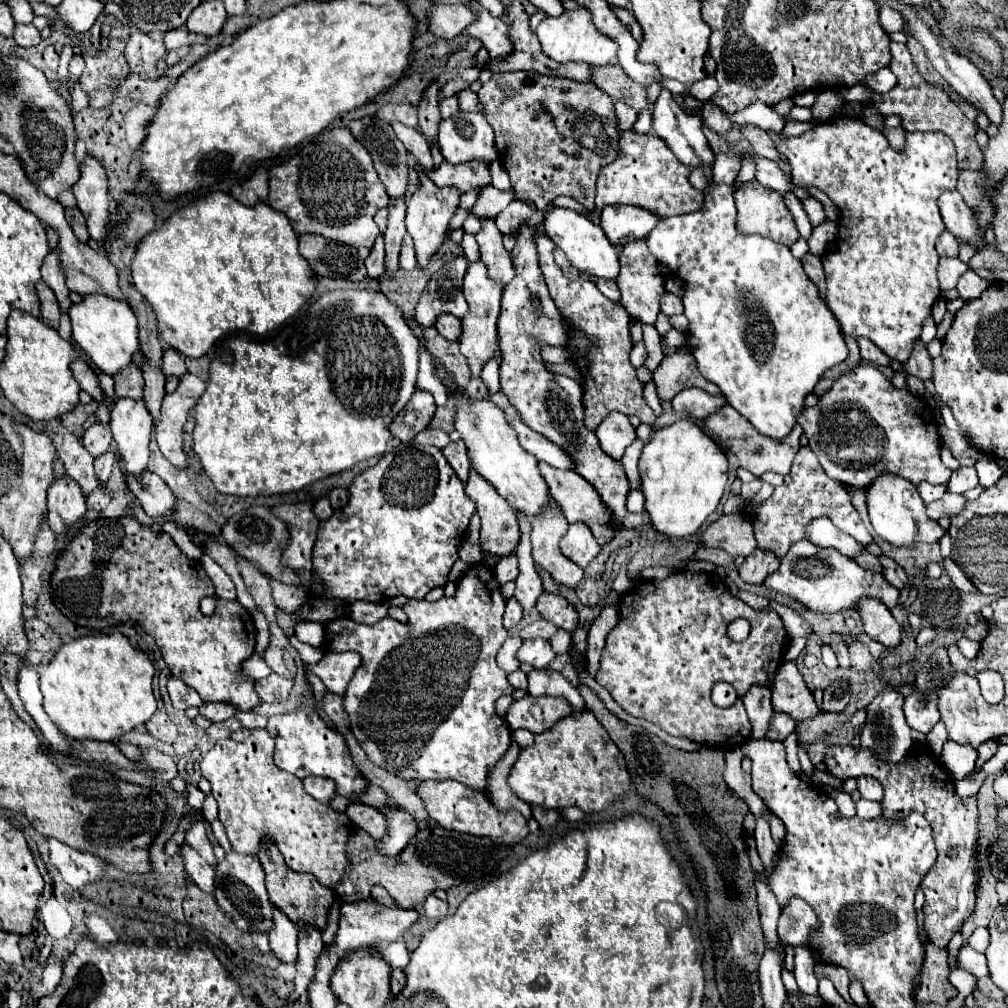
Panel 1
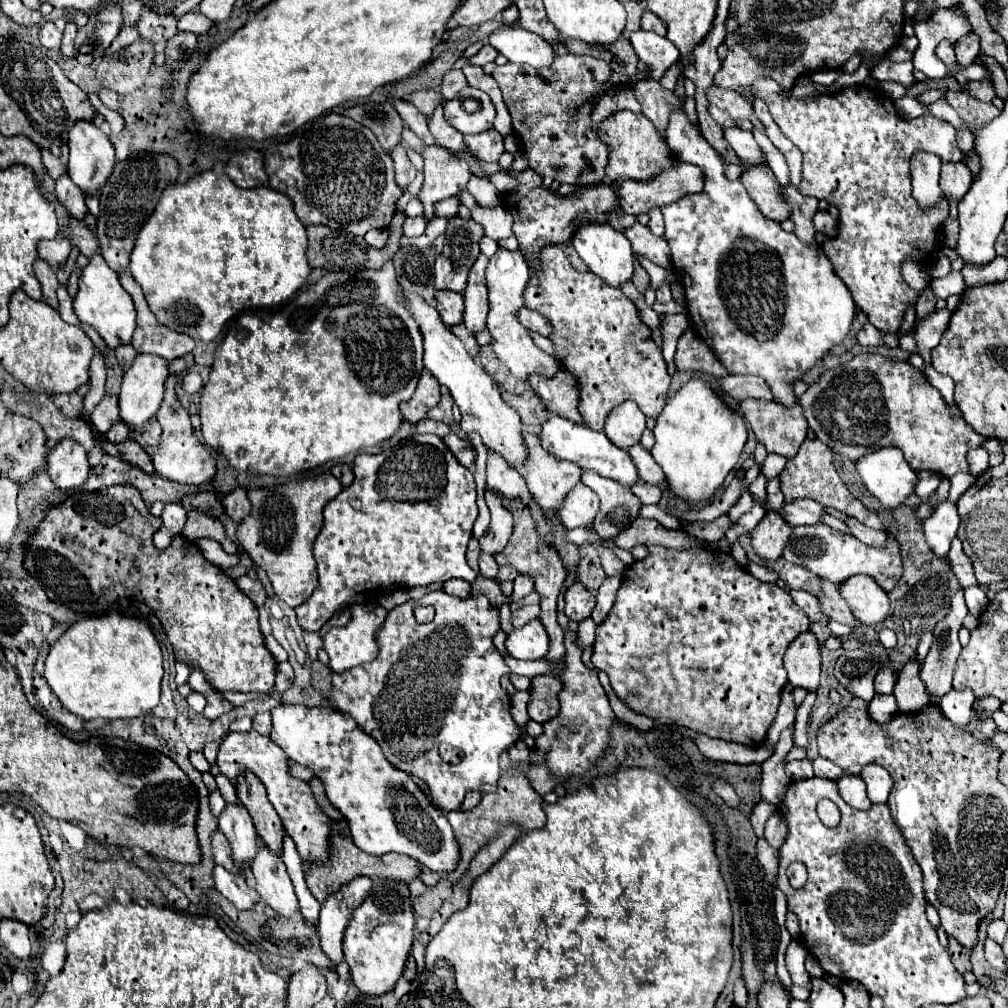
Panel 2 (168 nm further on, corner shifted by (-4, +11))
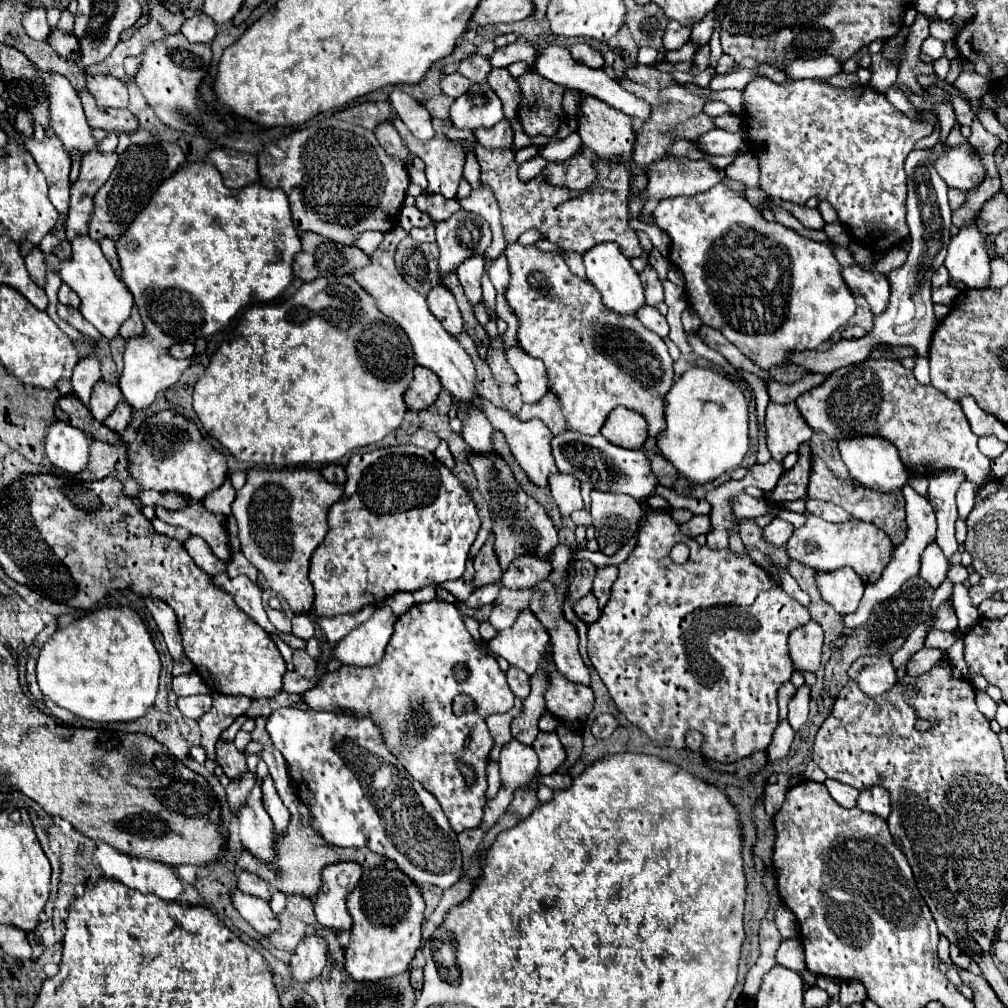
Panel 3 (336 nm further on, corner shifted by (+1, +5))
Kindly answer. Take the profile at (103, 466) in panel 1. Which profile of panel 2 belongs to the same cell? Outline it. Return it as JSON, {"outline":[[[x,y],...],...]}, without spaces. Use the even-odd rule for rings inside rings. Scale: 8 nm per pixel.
{"outline":[[[116,423],[112,425],[112,429],[106,433],[106,441],[108,443],[122,443],[126,441],[130,435],[130,429],[124,425],[124,423]]]}

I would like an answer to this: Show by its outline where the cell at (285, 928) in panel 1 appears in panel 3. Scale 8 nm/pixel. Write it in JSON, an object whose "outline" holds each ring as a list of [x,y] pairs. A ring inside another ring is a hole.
{"outline":[[[257,783],[255,789],[249,793],[247,803],[239,809],[239,831],[245,849],[265,863],[275,863],[275,849],[273,849],[273,821],[263,807],[261,799],[261,785]]]}

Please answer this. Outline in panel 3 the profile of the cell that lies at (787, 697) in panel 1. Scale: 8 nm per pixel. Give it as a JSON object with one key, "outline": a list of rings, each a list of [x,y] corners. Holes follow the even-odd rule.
{"outline":[[[811,619],[807,625],[797,627],[789,637],[789,651],[797,671],[817,671],[821,663],[821,647],[823,647],[823,629]]]}

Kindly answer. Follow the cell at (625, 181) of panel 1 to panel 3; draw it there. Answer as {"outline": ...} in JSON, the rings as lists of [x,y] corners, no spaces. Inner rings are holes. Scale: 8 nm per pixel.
{"outline":[[[581,95],[581,109],[579,109],[579,119],[577,119],[577,133],[583,139],[583,145],[595,151],[601,159],[623,159],[629,157],[633,147],[635,147],[635,133],[631,129],[631,117],[613,109],[611,105],[605,105],[605,101],[589,95]]]}

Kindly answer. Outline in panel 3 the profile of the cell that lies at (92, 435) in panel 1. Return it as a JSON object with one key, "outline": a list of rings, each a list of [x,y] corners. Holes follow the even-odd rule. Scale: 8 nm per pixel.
{"outline":[[[101,379],[93,387],[91,401],[89,401],[89,411],[93,413],[93,417],[97,421],[103,423],[119,401],[121,401],[121,389],[119,389],[119,385],[107,383],[107,381]]]}

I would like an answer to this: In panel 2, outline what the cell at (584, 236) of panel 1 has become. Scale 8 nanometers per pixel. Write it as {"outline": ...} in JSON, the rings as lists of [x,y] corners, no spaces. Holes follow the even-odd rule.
{"outline":[[[580,223],[574,229],[572,235],[572,245],[578,251],[580,259],[588,265],[592,273],[602,277],[608,285],[620,287],[620,283],[632,279],[632,269],[634,269],[634,257],[632,257],[632,247],[630,241],[626,239],[624,233],[614,231],[608,223]]]}

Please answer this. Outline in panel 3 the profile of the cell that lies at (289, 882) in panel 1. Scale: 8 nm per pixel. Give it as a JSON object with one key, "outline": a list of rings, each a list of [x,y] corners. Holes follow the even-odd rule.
{"outline":[[[219,739],[215,745],[215,753],[217,753],[217,763],[223,767],[229,779],[237,779],[247,769],[245,755],[231,741]]]}

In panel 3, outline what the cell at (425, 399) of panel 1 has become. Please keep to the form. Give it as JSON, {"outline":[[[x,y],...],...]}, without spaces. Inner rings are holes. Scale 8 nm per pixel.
{"outline":[[[417,365],[413,381],[405,391],[405,403],[409,409],[421,411],[437,399],[439,391],[441,391],[441,381],[437,381],[437,375],[433,375],[431,369],[421,369],[421,365]]]}

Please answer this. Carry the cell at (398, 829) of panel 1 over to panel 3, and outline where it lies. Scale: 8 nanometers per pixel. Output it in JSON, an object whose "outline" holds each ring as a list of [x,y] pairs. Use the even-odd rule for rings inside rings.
{"outline":[[[283,707],[269,715],[267,733],[287,761],[291,783],[297,789],[295,793],[307,805],[309,815],[313,817],[313,829],[317,829],[327,843],[339,847],[369,847],[373,853],[395,861],[399,869],[419,885],[431,883],[441,889],[449,889],[461,879],[463,855],[461,847],[457,845],[457,833],[449,827],[439,801],[419,781],[413,781],[397,757],[389,753],[379,725],[375,725],[371,719],[355,719],[343,713]],[[395,767],[397,787],[391,787]]]}

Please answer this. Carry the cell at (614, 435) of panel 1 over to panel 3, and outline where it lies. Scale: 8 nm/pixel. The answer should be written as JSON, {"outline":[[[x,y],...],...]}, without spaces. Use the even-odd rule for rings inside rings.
{"outline":[[[617,407],[607,417],[601,433],[613,441],[613,445],[621,445],[625,449],[641,449],[649,435],[645,417],[627,407]]]}

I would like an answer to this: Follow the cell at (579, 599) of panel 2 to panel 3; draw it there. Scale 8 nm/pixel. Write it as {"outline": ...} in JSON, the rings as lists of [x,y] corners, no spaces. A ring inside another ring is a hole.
{"outline":[[[593,593],[585,595],[577,605],[575,605],[575,615],[583,621],[583,623],[593,623],[595,619],[599,619],[601,609],[597,605],[597,599]]]}

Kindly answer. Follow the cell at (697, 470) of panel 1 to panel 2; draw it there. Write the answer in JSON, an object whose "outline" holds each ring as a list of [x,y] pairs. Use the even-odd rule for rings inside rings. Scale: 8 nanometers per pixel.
{"outline":[[[692,379],[688,381],[676,395],[672,395],[666,401],[664,411],[658,415],[656,419],[656,427],[654,427],[654,437],[656,443],[650,449],[650,455],[654,457],[654,461],[662,467],[664,475],[666,475],[666,483],[668,489],[678,497],[684,499],[686,503],[698,503],[698,501],[706,501],[710,499],[716,489],[724,483],[726,475],[730,473],[730,469],[736,465],[740,451],[744,449],[748,431],[744,425],[744,419],[738,413],[732,413],[722,399],[718,397],[718,393],[702,379]]]}

